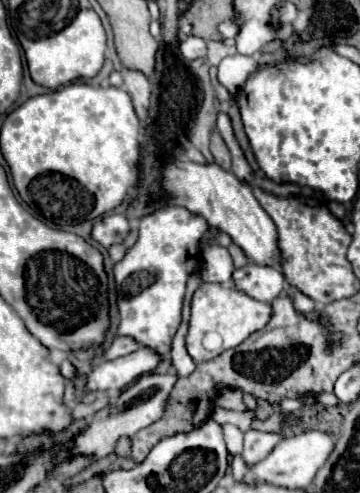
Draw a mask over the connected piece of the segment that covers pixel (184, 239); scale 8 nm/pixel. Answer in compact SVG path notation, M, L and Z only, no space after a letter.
M162 207L140 219L138 241L126 251L124 259L112 267L114 281L116 285L120 285L120 295L122 295L122 301L118 301L118 313L120 313L118 335L132 337L138 345L148 347L162 357L170 353L172 337L176 333L178 323L182 321L182 301L186 291L186 279L190 277L192 271L200 269L198 243L204 231L208 231L208 223L202 217L194 217L184 207Z

